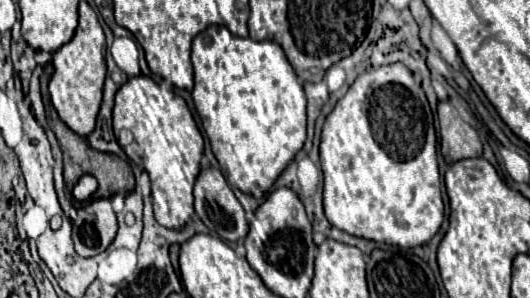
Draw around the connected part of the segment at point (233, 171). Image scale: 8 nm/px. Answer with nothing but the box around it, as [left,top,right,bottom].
[192,26,306,198]

